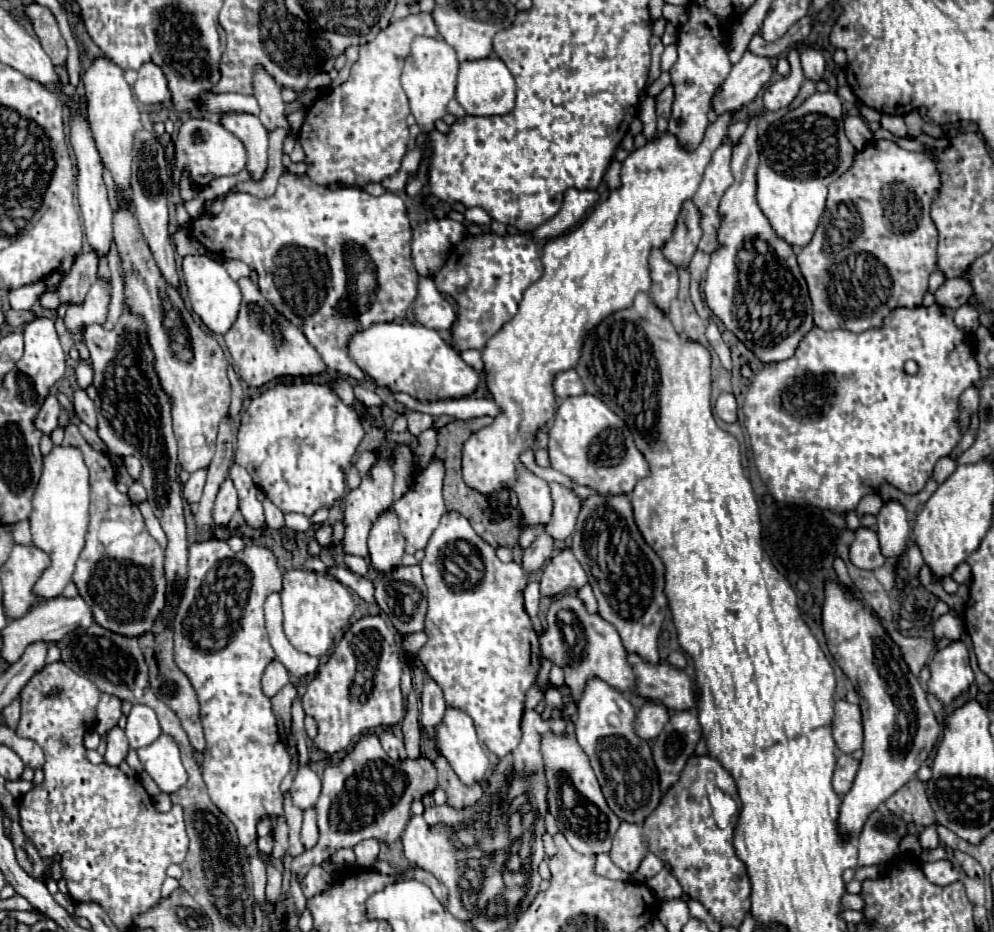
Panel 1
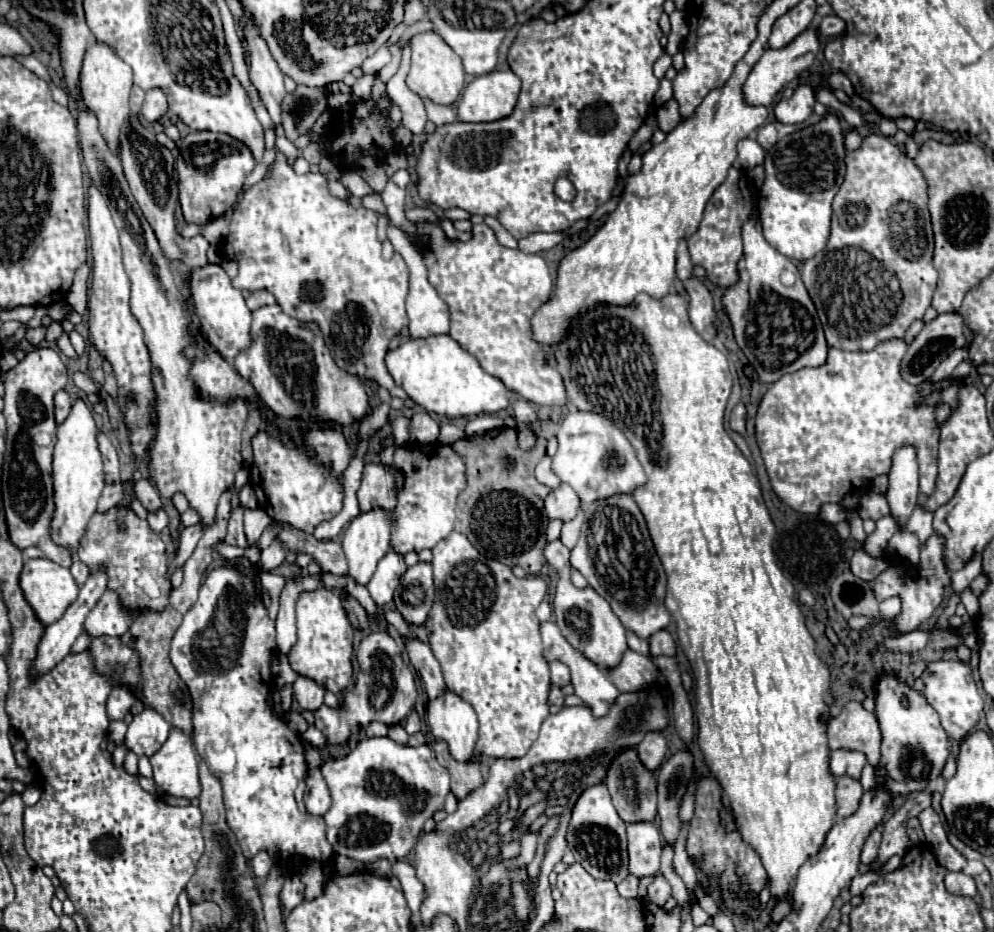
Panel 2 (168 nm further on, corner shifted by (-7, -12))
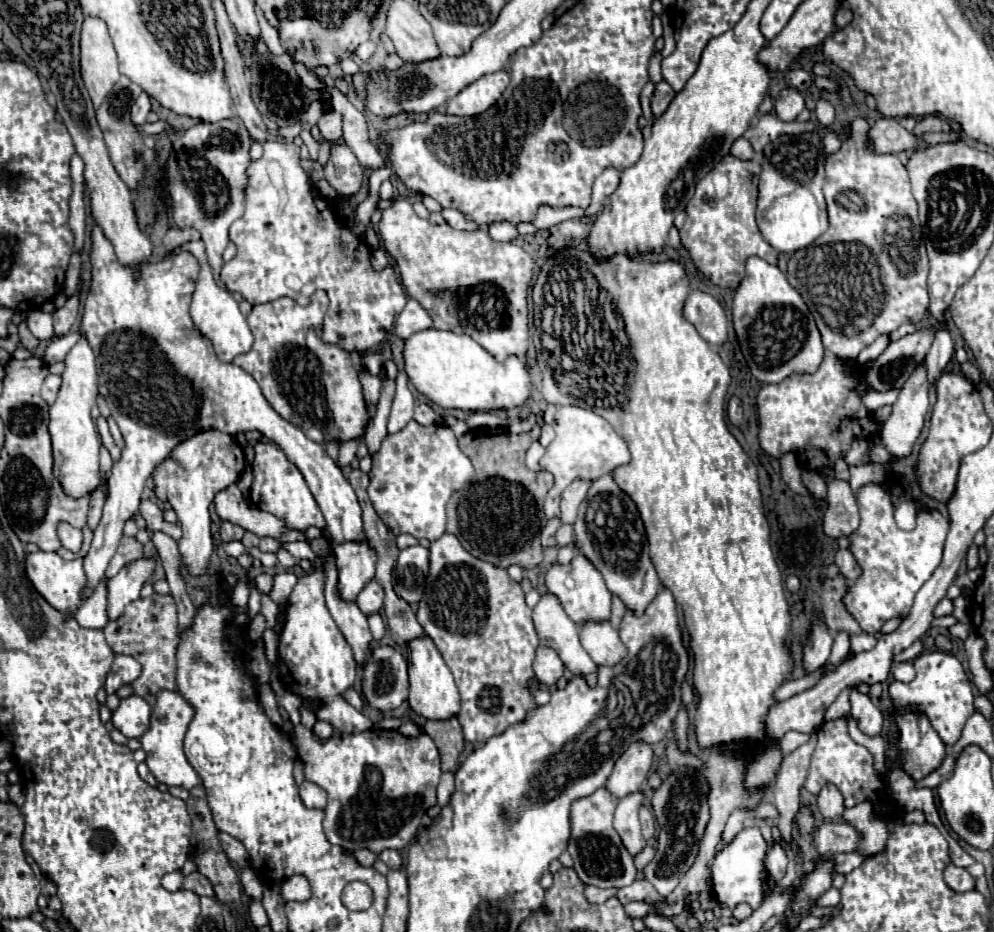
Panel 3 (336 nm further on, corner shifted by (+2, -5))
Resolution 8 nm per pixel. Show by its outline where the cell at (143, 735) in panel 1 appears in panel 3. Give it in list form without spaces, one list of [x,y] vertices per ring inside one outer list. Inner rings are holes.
[[[130,695],[126,699],[120,699],[118,709],[112,713],[112,723],[128,739],[140,739],[150,727],[150,713],[152,709],[144,699]]]

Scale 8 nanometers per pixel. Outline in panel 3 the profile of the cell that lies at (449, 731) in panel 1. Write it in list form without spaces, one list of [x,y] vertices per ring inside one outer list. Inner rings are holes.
[[[422,637],[410,643],[408,649],[408,673],[410,673],[410,707],[426,717],[426,719],[436,719],[436,721],[448,721],[456,717],[460,711],[460,691],[454,683],[454,677],[446,663],[442,661],[436,645],[432,643],[430,637]]]

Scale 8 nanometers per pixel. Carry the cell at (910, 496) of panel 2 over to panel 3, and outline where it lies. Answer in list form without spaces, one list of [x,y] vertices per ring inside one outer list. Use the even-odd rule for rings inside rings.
[[[920,365],[912,373],[912,377],[904,383],[896,403],[892,405],[892,415],[882,425],[882,431],[880,431],[880,441],[886,447],[886,451],[890,453],[890,457],[904,459],[904,457],[908,457],[912,453],[914,443],[916,443],[916,439],[922,433],[926,411],[928,411],[928,381],[926,381],[926,369],[924,369],[924,365]]]

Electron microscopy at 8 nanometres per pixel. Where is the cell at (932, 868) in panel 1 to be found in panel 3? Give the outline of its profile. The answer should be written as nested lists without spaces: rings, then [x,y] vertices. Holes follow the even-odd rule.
[[[952,863],[944,869],[944,881],[954,891],[972,891],[974,889],[974,877],[964,867],[956,867]]]

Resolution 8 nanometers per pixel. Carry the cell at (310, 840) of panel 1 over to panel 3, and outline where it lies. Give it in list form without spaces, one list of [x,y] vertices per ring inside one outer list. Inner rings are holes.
[[[292,875],[288,879],[282,881],[282,887],[280,887],[280,893],[282,893],[282,899],[284,901],[306,901],[310,899],[310,883],[304,875]]]

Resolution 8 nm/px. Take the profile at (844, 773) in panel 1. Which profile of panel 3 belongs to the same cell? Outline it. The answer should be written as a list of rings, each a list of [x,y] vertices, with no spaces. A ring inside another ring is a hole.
[[[828,783],[822,787],[822,791],[818,793],[818,809],[826,819],[836,819],[844,813],[844,795],[840,795],[838,787]]]

